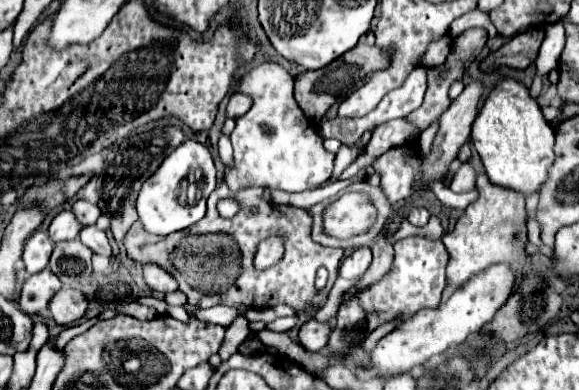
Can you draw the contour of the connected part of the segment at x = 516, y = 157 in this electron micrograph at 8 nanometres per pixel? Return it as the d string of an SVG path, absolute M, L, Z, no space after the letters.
M498 79L496 87L484 99L480 115L476 115L470 139L494 185L504 185L524 195L540 191L548 177L548 167L554 161L554 129L542 117L542 111L530 97L528 87L518 79Z

